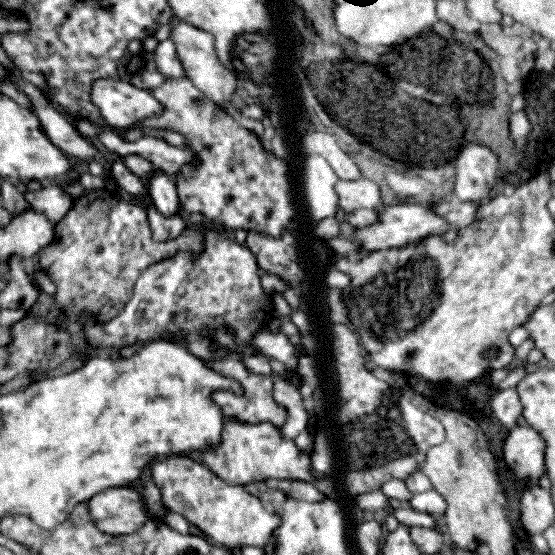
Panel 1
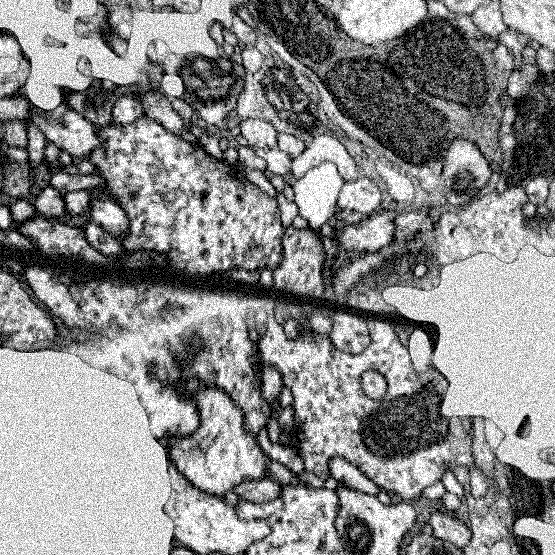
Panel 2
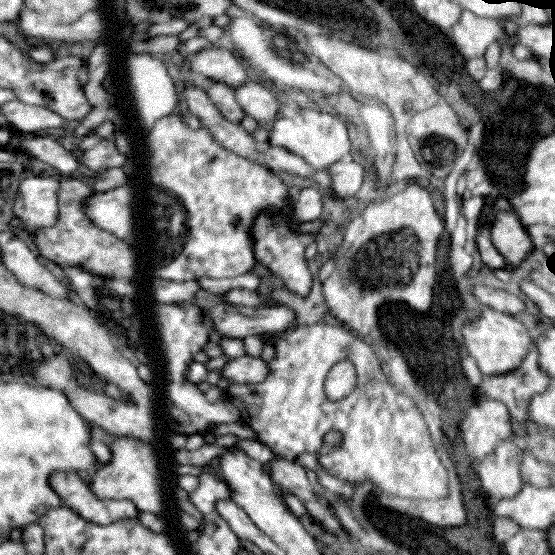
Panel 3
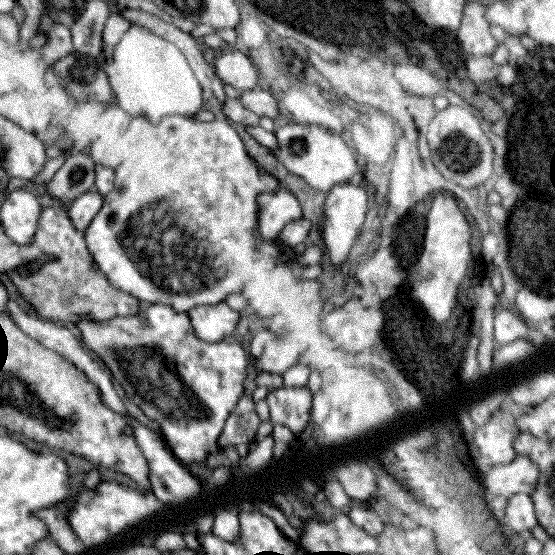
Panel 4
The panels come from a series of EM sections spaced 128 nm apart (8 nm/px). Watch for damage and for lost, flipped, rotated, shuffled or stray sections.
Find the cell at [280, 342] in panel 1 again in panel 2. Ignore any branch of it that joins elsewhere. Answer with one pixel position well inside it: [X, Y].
[398, 445]

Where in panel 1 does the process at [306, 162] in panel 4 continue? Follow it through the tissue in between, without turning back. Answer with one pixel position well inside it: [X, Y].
[316, 143]

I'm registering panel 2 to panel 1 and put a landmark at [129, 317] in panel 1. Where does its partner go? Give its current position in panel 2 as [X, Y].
[106, 295]

